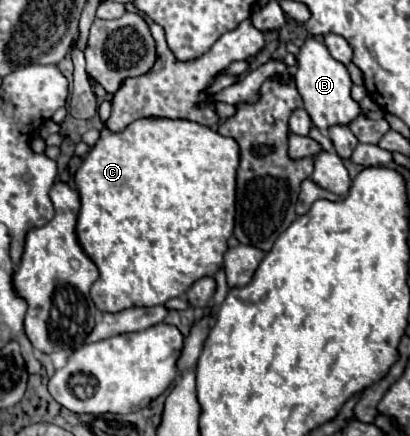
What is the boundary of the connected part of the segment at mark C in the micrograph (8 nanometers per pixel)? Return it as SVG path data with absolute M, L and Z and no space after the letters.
M144 117L132 121L124 131L112 133L103 126L100 131L98 143L90 149L80 169L74 173L74 183L80 193L80 213L78 213L78 225L76 235L86 251L86 255L96 263L100 277L92 285L92 301L100 311L116 313L130 307L156 307L164 305L172 297L184 295L192 283L196 283L202 277L212 277L224 267L224 253L228 251L228 239L234 229L234 213L236 213L236 169L240 163L240 147L232 137L224 137L218 131L212 131L206 125L184 121L184 119L166 119L166 117Z

